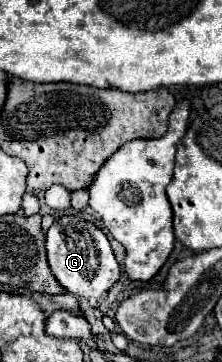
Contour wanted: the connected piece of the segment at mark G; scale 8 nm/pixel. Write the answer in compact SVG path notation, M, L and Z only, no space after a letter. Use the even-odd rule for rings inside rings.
M60 216L46 232L46 250L48 264L56 280L78 298L94 300L100 294L108 292L120 278L120 266L114 258L106 234L80 216Z

